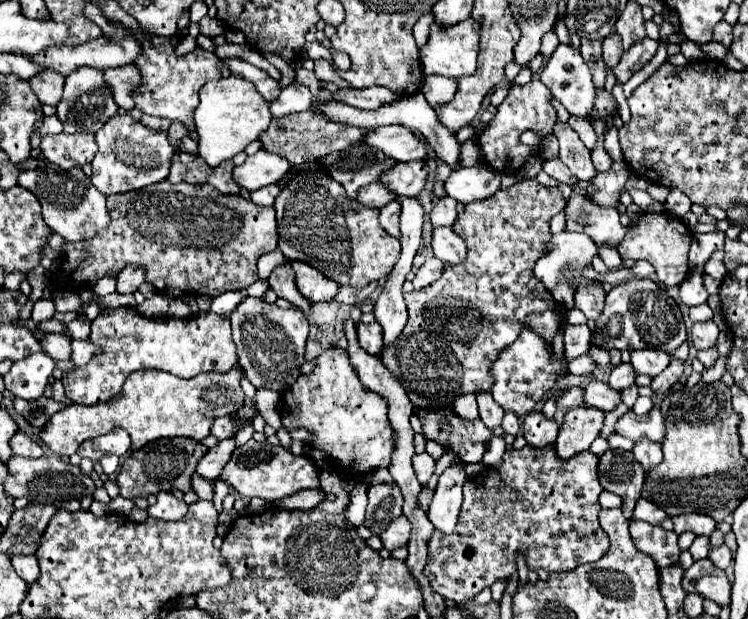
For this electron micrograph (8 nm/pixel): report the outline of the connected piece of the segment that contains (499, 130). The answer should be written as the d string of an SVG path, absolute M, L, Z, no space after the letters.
M537 77L531 79L527 85L513 85L505 101L497 107L497 113L493 115L493 119L485 123L483 131L475 137L483 153L483 161L501 175L511 175L519 171L533 153L533 147L519 143L519 135L527 129L535 131L539 137L547 137L549 133L553 133L553 127L557 123L557 111L551 105L551 99L553 99L551 91Z

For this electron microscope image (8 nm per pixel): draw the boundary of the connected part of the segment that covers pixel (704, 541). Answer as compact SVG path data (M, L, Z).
M697 537L689 549L693 561L699 561L699 559L705 559L707 553L709 553L709 537Z

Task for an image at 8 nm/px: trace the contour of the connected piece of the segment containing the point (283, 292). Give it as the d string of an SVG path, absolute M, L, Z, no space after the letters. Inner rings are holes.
M291 265L277 267L267 281L269 281L269 287L271 287L279 297L287 299L291 305L295 305L297 309L301 309L305 315L311 311L311 303L309 303L309 301L297 291L297 287L295 287L295 277L293 277Z

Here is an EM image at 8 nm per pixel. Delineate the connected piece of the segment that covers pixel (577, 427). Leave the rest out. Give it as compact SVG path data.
M577 407L565 413L565 421L561 423L559 437L555 441L555 453L561 459L571 459L573 455L587 451L599 431L603 429L605 411L595 407Z

